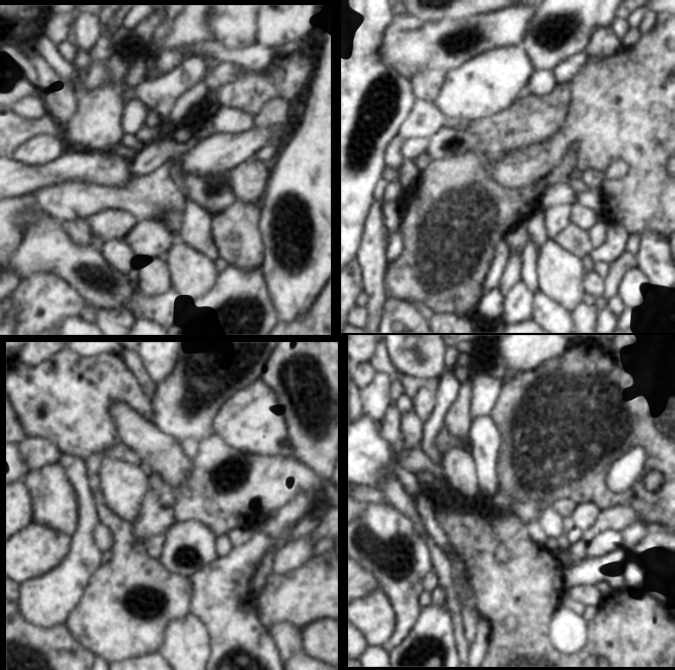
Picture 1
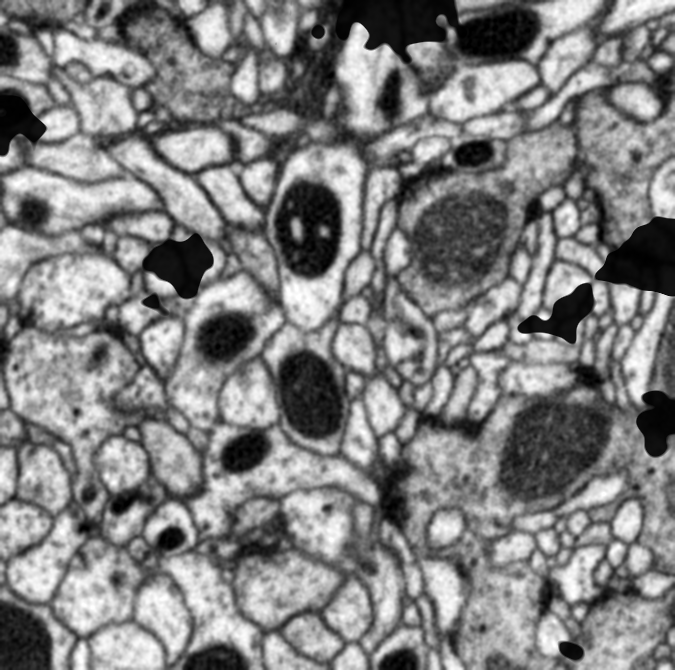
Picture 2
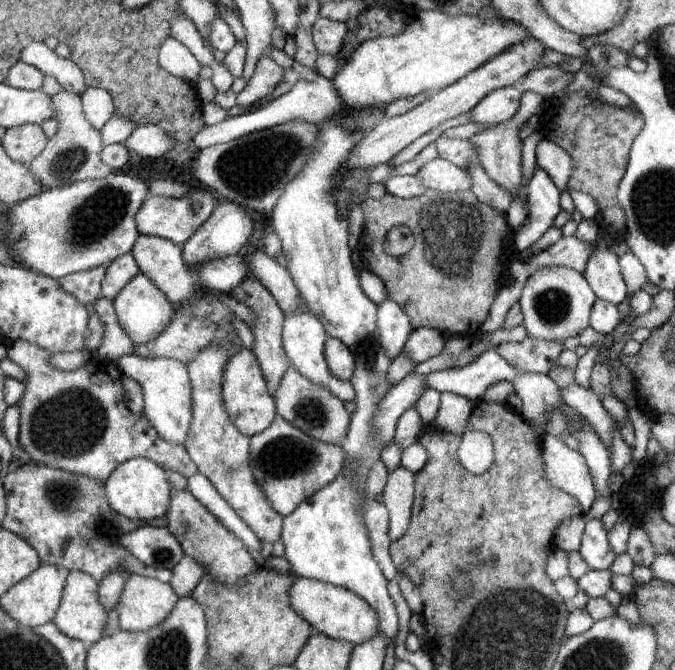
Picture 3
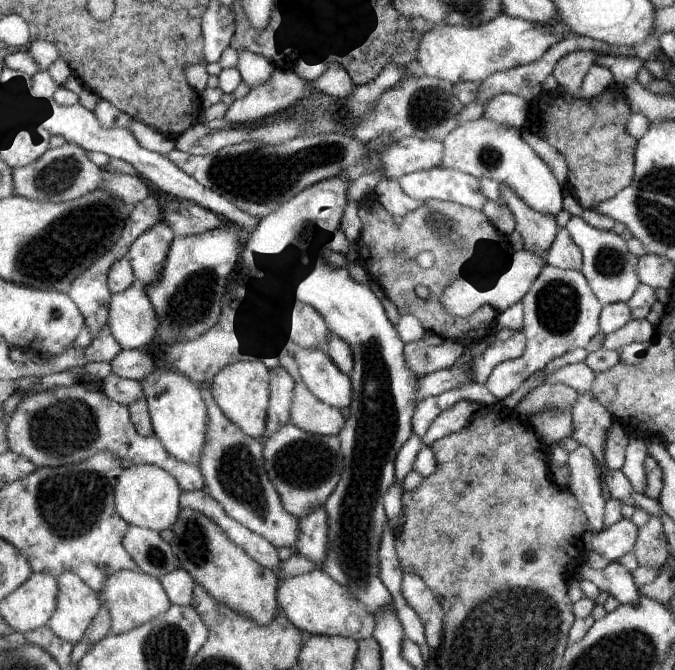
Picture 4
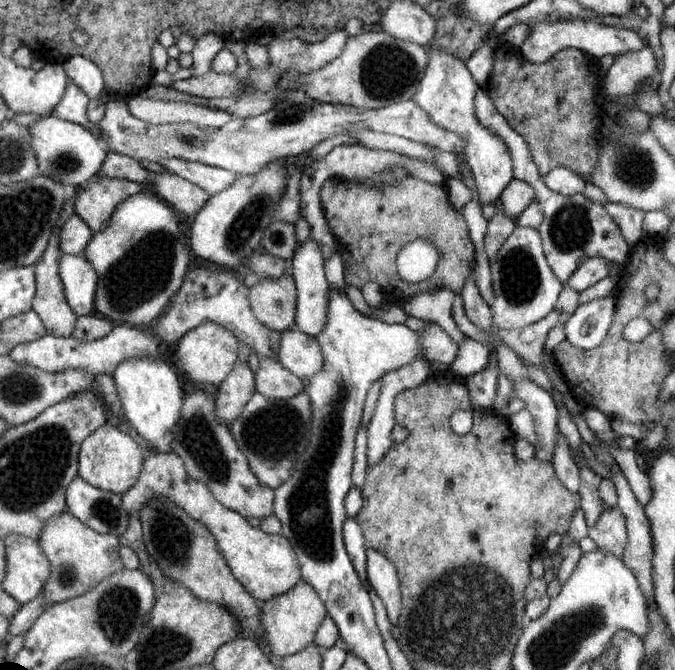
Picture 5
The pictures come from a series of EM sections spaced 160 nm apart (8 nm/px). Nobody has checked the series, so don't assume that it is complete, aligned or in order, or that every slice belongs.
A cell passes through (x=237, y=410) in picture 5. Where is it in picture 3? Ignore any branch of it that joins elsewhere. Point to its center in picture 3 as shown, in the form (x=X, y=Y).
(x=268, y=347)

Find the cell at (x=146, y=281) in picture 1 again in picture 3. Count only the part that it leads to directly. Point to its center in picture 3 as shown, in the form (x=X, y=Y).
(x=144, y=312)

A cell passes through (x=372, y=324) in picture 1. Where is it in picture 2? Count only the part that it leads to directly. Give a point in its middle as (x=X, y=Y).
(x=382, y=184)

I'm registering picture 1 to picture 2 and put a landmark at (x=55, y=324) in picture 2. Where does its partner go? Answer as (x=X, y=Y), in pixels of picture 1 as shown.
(x=55, y=352)

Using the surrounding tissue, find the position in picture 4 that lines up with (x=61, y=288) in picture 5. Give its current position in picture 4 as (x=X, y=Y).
(x=105, y=326)

